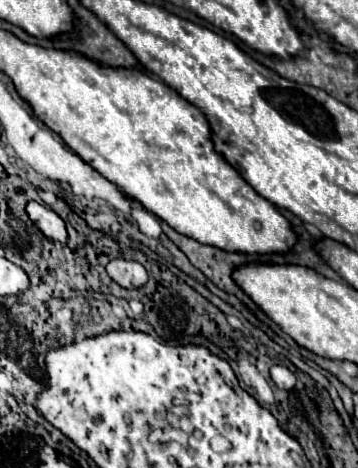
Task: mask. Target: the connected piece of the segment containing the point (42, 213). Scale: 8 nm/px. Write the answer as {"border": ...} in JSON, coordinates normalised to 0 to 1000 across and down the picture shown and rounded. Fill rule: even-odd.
{"border":[[[81,429],[75,434],[75,459],[115,489],[115,498],[137,515],[154,515],[154,519],[170,519],[170,524],[187,519],[182,476],[176,476],[176,468],[148,447],[137,447],[126,438],[109,438],[98,429]]]}

